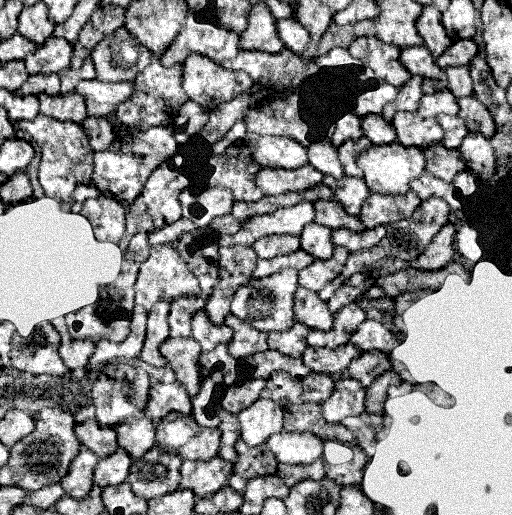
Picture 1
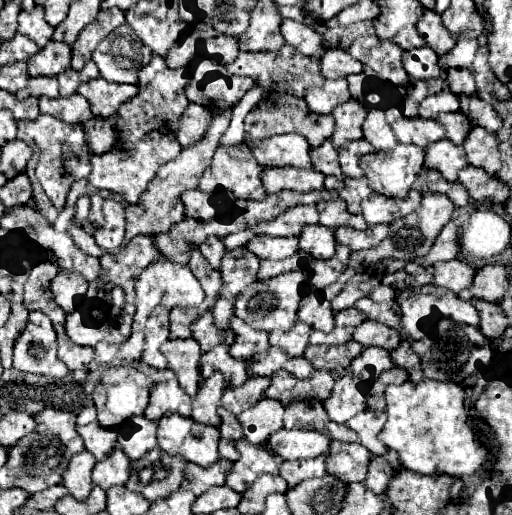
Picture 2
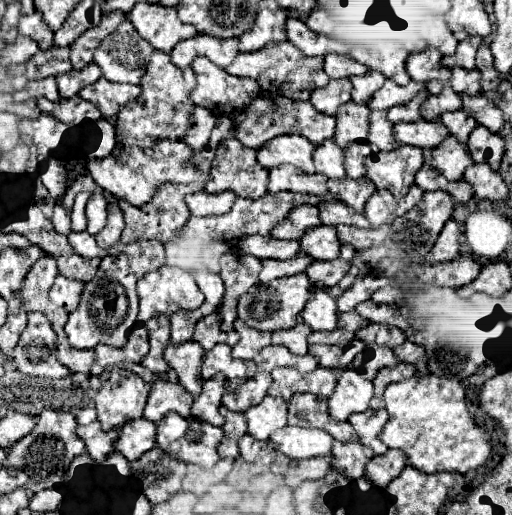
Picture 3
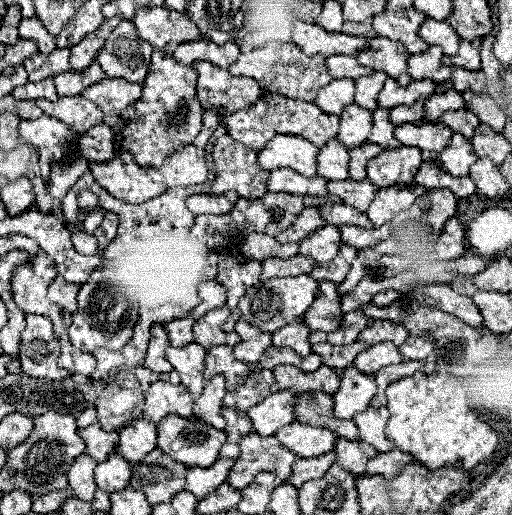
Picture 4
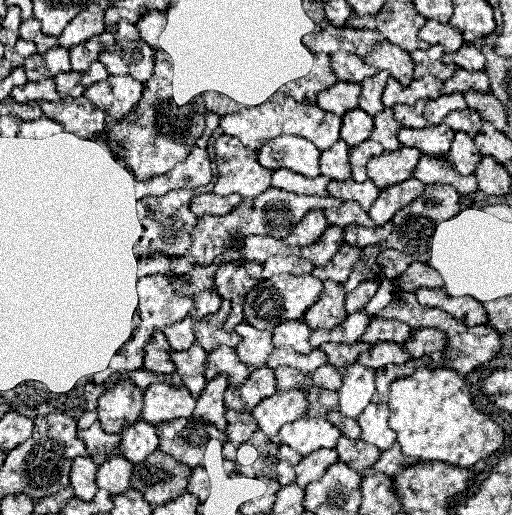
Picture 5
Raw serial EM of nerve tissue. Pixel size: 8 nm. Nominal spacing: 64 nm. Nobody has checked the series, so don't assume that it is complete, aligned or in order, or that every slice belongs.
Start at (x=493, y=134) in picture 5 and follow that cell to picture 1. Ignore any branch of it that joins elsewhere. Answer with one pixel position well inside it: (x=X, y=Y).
(x=479, y=156)

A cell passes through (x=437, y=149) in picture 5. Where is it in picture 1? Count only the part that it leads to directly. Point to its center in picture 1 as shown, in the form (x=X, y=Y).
(x=413, y=132)

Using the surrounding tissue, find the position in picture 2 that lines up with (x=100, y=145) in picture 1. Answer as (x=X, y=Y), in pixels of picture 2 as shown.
(x=100, y=145)

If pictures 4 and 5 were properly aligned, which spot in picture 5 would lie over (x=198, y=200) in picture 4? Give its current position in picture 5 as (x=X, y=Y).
(x=198, y=200)

